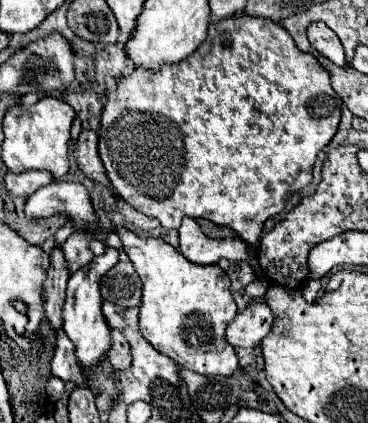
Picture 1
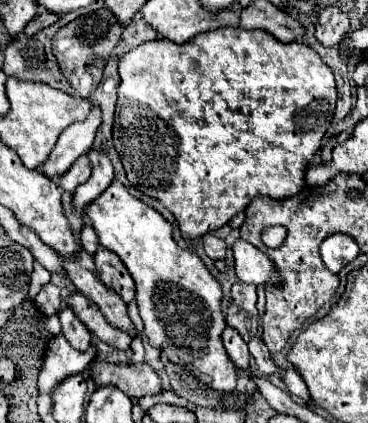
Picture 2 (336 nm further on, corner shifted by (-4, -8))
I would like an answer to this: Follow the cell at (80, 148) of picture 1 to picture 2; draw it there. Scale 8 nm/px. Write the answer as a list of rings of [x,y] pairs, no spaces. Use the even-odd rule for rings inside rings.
[[[83,154],[83,156],[79,156],[79,158],[75,160],[75,164],[73,164],[63,176],[57,178],[57,182],[59,182],[59,186],[61,186],[65,192],[73,194],[75,188],[77,188],[79,184],[83,184],[89,176],[91,176],[91,164],[89,164],[87,154]]]

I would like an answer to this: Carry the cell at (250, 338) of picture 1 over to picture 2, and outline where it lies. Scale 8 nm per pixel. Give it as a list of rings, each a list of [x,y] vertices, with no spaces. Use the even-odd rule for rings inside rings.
[[[227,326],[223,330],[223,346],[229,354],[229,358],[233,360],[233,364],[241,370],[247,370],[249,368],[249,350],[247,350],[247,344],[243,342],[243,338],[239,336],[239,332],[235,332],[235,328]]]

